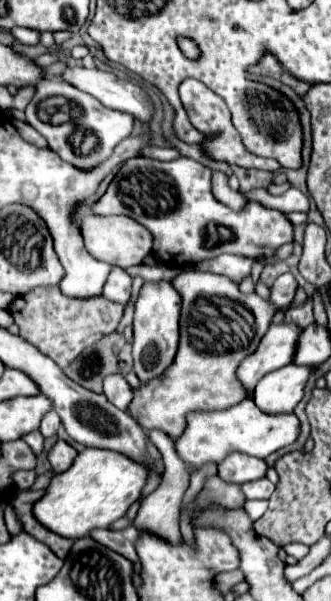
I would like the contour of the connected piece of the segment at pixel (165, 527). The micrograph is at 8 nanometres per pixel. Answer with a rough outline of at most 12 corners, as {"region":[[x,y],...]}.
{"region":[[150,432],[166,470],[142,500],[134,526],[182,544],[178,528],[190,472],[174,440]]}

